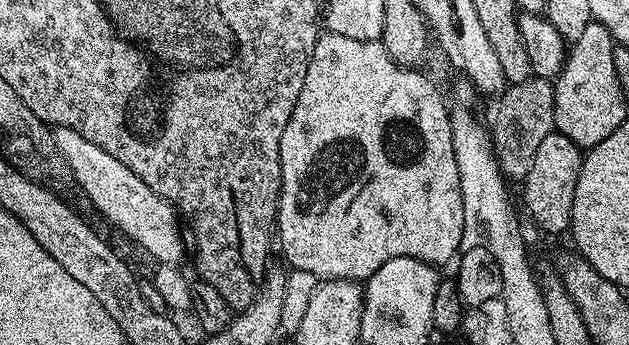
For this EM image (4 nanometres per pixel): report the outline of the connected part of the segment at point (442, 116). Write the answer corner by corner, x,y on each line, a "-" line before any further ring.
321,32
316,38
314,55
310,55
310,67
306,67
306,79
302,83
302,95
298,95
298,103
294,103
294,111
286,123
286,131
282,131
280,140
280,206
276,209
276,227
275,232
278,234
278,249
284,252
284,257
289,261
289,266
298,271
310,271
321,282
326,281
355,281
357,283
367,282
368,278
382,267
390,259
399,257
413,257
419,261
425,261
428,265
443,267
448,260
455,258
460,252
462,243
462,227
464,226
464,216
462,215
462,187
460,186
460,176
458,175
458,159
454,159
454,143
452,142
452,119
450,116
449,106
444,106
444,97
436,90
436,85
428,77
423,77
422,72
415,68
404,68
395,62
387,54
386,47
379,41
363,41
362,39
346,39
346,35
337,33

